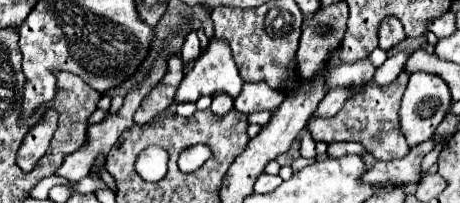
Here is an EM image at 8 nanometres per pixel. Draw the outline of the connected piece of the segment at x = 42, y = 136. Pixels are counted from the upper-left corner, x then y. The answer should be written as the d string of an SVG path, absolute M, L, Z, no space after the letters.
M48 108L44 112L44 118L26 132L22 146L16 154L16 160L18 160L18 166L22 168L22 172L30 172L36 166L36 162L46 154L52 134L56 132L56 124L58 124L58 112Z

